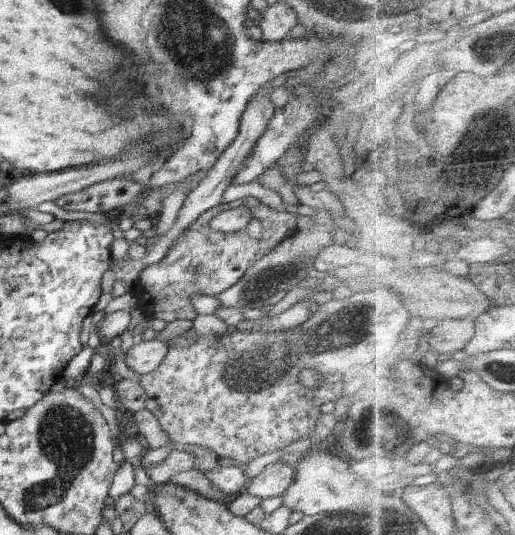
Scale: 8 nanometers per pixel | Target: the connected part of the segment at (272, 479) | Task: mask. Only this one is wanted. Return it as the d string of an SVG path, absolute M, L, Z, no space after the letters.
M281 461L270 463L260 474L249 480L244 491L262 499L282 496L295 479L296 471L293 466Z

